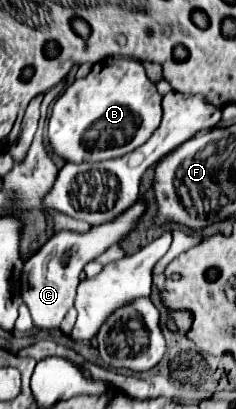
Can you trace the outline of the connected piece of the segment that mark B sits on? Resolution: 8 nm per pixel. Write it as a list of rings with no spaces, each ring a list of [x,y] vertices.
[[[106,57],[96,63],[84,79],[76,79],[56,99],[48,121],[52,151],[70,163],[94,163],[122,157],[146,143],[162,119],[162,97],[146,77],[140,61],[128,57]]]

